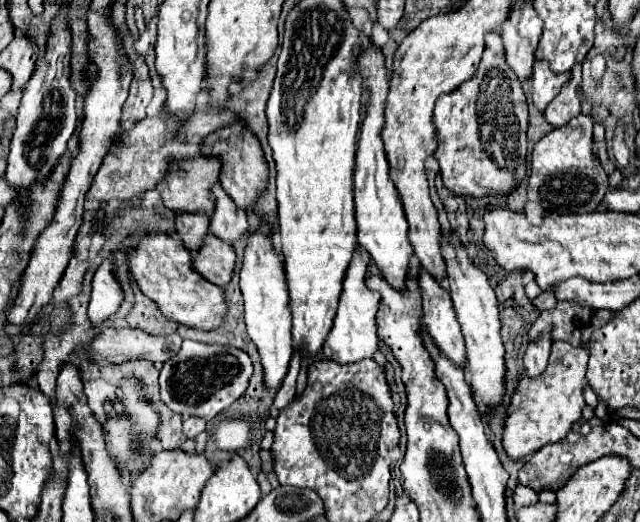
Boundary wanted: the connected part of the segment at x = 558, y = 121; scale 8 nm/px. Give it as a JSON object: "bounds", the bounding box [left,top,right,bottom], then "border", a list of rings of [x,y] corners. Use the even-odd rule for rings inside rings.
{"bounds":[545,65,581,127],"border":[[[577,65],[577,69],[571,69],[571,79],[563,85],[561,93],[545,109],[545,119],[551,125],[563,127],[571,117],[581,113],[579,87],[581,87],[581,65]]]}

